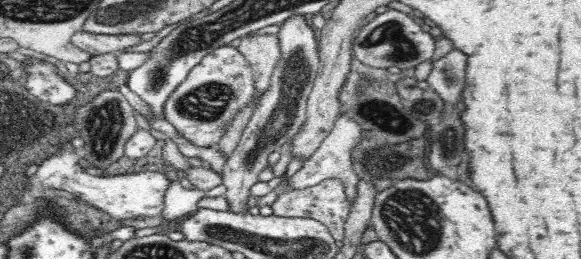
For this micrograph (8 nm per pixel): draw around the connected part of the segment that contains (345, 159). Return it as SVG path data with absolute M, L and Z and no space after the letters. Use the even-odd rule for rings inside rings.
M340 113L336 118L332 131L322 140L320 147L304 161L303 166L286 180L286 184L279 184L271 192L264 196L248 197L248 209L253 205L262 207L263 205L272 205L280 192L286 188L304 189L305 187L312 187L318 185L324 179L340 179L345 185L346 196L348 196L348 203L354 201L357 194L357 183L359 182L358 175L354 172L354 157L352 151L362 143L362 128L360 123L356 122L354 118L348 118L346 114Z

